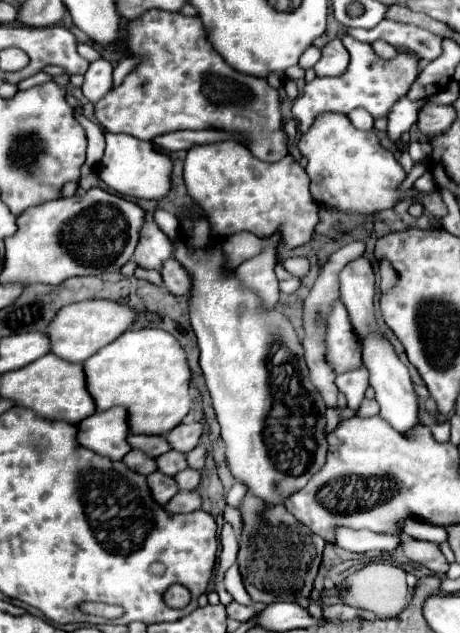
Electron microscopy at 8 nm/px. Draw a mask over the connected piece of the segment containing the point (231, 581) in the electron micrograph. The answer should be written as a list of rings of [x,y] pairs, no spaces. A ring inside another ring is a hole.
[[[235,563],[227,573],[225,573],[225,581],[223,581],[225,589],[233,595],[233,599],[241,605],[251,605],[253,601],[249,599],[245,587],[243,587],[243,581],[241,581],[241,573],[239,573],[239,565]]]

